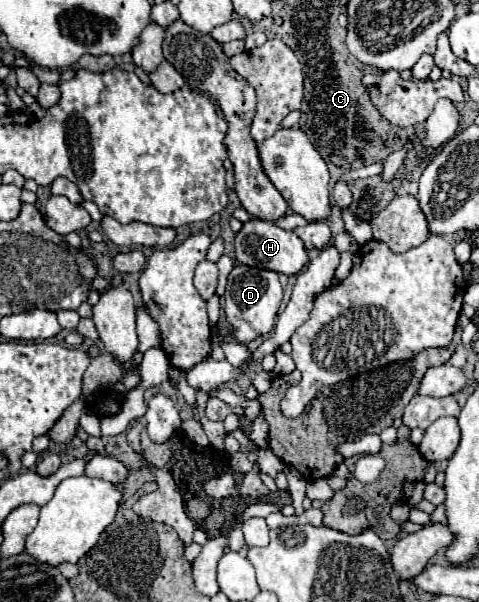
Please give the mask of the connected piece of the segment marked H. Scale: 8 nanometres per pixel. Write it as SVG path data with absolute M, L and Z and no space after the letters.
M250 219L236 235L236 259L238 263L248 267L268 269L284 275L298 275L308 265L308 253L304 249L304 243L300 243L294 231L286 231L274 223L260 219Z

